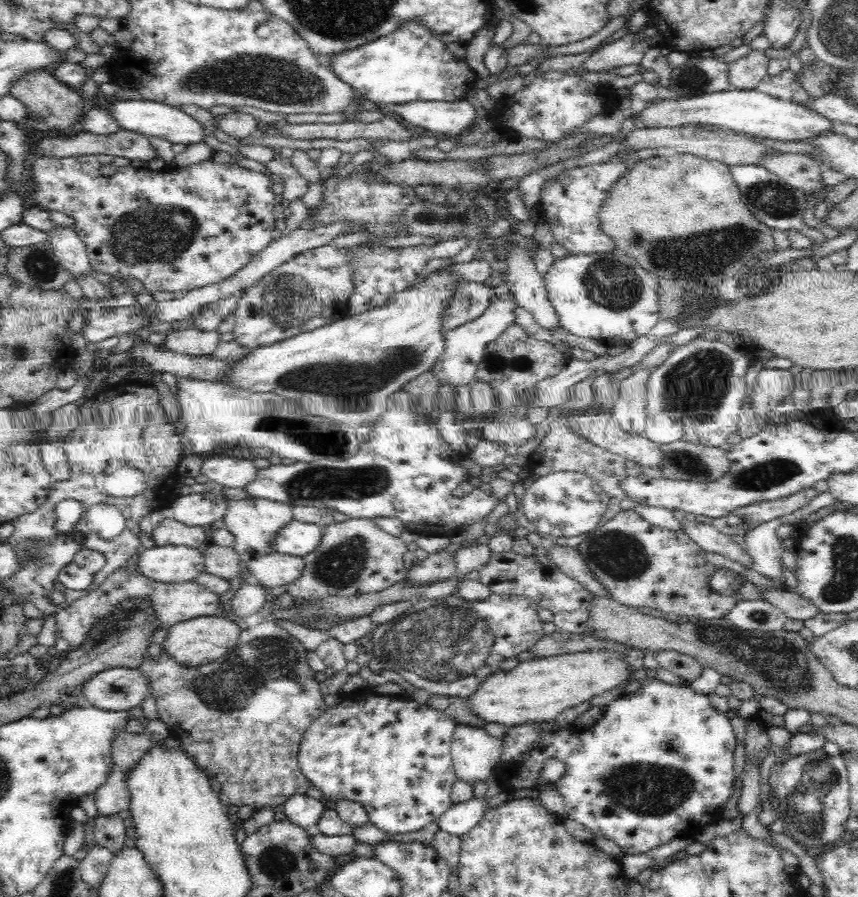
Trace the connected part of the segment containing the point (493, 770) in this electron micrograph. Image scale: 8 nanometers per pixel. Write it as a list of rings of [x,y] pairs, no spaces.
[[[457,724],[454,728],[451,742],[451,760],[453,761],[455,776],[470,784],[485,781],[493,774],[498,774],[497,768],[505,750],[504,739],[500,740],[492,737],[480,727]]]

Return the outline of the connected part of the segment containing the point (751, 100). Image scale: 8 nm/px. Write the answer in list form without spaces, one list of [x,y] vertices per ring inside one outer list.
[[[756,88],[752,90],[738,90],[730,89],[724,92],[713,92],[705,95],[688,95],[683,97],[658,98],[655,101],[648,103],[648,105],[639,112],[631,114],[635,118],[637,128],[652,129],[652,128],[677,128],[686,127],[687,125],[707,124],[718,126],[720,130],[732,130],[734,132],[744,132],[744,135],[750,137],[758,137],[762,139],[774,139],[786,142],[800,142],[816,138],[816,136],[830,136],[836,134],[837,130],[842,131],[842,126],[832,122],[829,118],[824,118],[821,114],[804,108],[802,104],[794,101],[785,101],[784,99],[776,98],[766,93],[757,91]]]

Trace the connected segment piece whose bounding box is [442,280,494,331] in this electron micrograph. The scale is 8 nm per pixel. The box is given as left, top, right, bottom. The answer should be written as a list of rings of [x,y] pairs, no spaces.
[[[467,280],[461,285],[461,291],[456,292],[452,305],[442,318],[444,330],[452,330],[478,318],[492,303],[492,298],[494,298],[492,288]]]

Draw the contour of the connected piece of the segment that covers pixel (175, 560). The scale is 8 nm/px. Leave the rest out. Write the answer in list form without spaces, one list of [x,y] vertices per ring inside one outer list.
[[[155,546],[141,549],[138,562],[133,564],[146,578],[164,583],[180,583],[193,581],[204,571],[204,557],[202,549],[188,548],[187,546]]]

